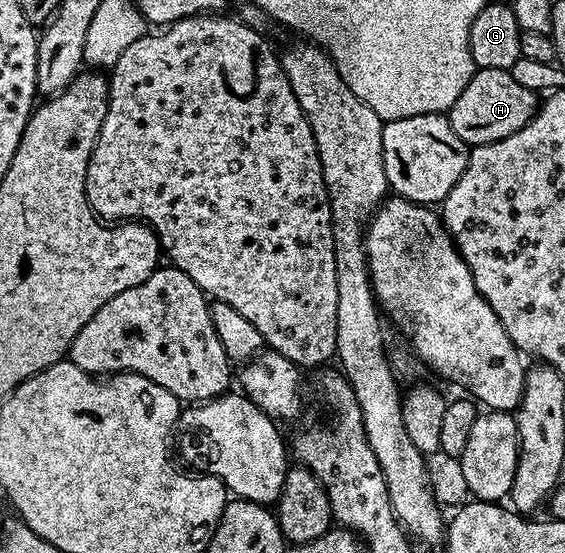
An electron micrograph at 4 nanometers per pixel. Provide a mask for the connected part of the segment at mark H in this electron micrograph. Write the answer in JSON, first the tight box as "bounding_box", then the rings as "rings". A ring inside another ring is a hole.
{"bounding_box":[447,69,538,148],"rings":[[[477,69],[471,81],[467,81],[467,89],[459,93],[459,101],[449,107],[447,118],[451,129],[459,133],[461,140],[475,148],[484,143],[503,141],[503,137],[511,137],[511,133],[519,133],[523,125],[533,120],[538,106],[538,92],[519,85],[510,70]]]}

